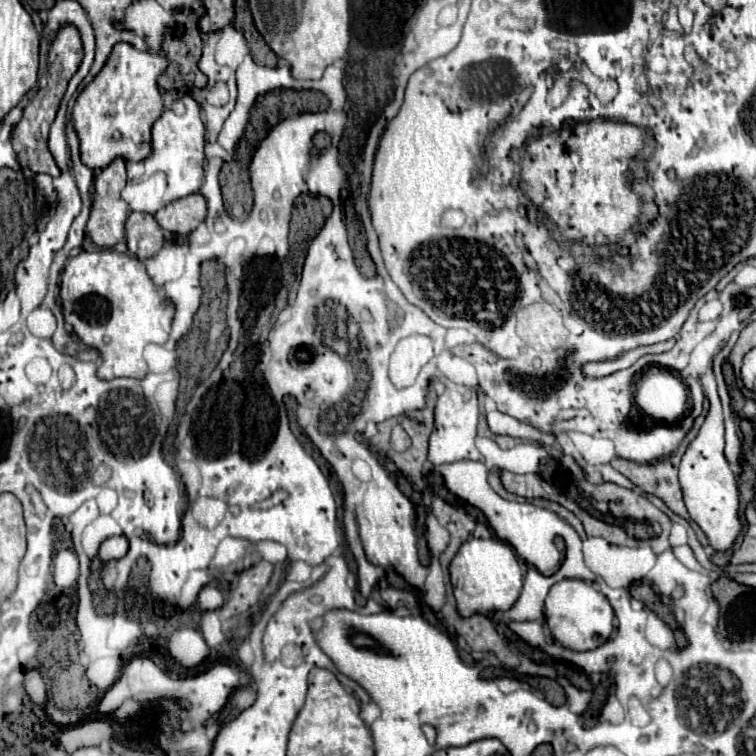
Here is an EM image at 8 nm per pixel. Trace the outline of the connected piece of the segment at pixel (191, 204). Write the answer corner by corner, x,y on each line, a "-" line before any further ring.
202,194
178,198
176,202
160,208
154,218
164,230
188,236
206,218
206,200

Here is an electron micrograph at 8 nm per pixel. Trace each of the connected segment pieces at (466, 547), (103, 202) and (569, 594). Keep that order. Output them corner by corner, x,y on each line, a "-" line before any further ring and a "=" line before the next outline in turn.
470,536
464,542
450,562
450,582
454,588
456,610
460,610
462,618
470,618
472,614
490,616
494,612
506,612
516,604
516,598
522,590
522,572
518,557
506,542
497,537
482,540
=
116,158
112,164
102,168
96,176
96,198
92,202
92,212
88,220
88,234
96,246
102,248
112,248
120,240
124,240
124,222
128,218
128,204
122,200
122,190
126,186
126,162
122,158
=
562,580
554,584
546,598
544,616
552,638
560,646
576,652
586,652
602,646
614,630
614,610
608,598
594,584
582,580

